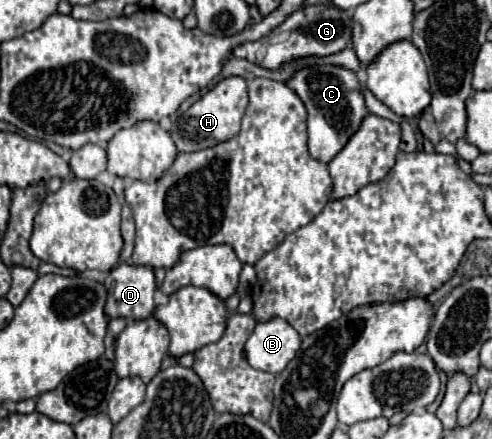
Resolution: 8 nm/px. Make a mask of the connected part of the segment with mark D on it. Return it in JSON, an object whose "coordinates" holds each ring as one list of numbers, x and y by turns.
{"coordinates":[[118,265,104,281,108,291,104,313,108,319,148,319,154,313,154,271,136,265]]}

